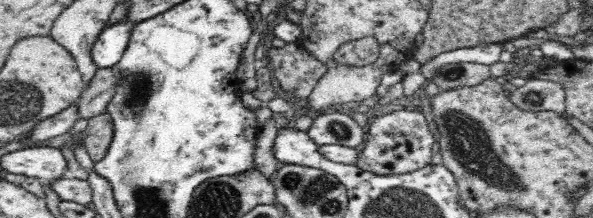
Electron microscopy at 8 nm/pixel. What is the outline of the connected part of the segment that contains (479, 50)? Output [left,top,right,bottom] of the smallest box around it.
[421,43,508,81]

